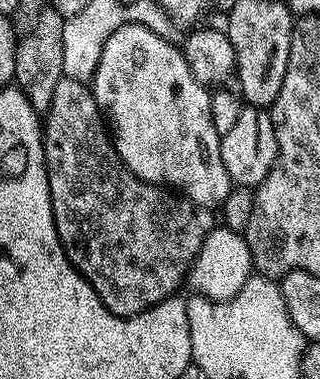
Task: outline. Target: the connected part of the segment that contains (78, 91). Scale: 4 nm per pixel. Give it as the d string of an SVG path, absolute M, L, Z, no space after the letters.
M64 77L57 81L57 89L53 89L53 101L45 112L43 129L43 160L47 166L47 180L49 181L49 197L53 205L53 221L57 229L57 237L69 257L69 261L93 285L97 297L112 311L114 315L130 317L149 309L158 303L166 303L180 290L183 278L188 278L191 266L195 264L195 258L199 255L201 245L205 245L205 237L216 226L217 219L213 216L212 208L197 205L192 199L185 199L182 195L165 187L156 187L153 183L147 183L139 179L123 164L121 157L115 152L115 144L109 134L109 128L99 111L97 101L93 97L90 86L82 79L68 79Z

